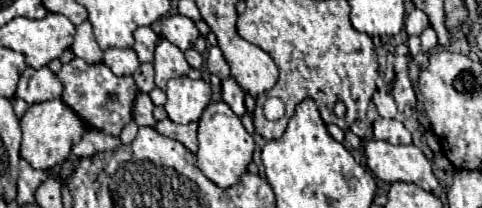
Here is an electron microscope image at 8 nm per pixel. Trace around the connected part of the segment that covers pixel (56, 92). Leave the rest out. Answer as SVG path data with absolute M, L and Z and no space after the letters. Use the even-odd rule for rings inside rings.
M48 66L40 68L40 70L26 68L24 74L20 76L16 96L22 98L28 104L38 104L38 102L54 100L54 98L62 96L62 84L50 72Z

